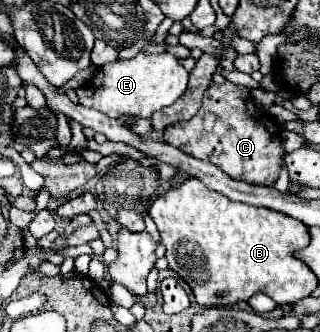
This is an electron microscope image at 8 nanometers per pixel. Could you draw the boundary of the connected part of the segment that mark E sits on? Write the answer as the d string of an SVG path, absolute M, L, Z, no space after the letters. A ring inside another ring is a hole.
M138 53L128 61L106 63L94 73L94 79L76 89L78 101L84 107L96 109L112 119L118 119L126 113L140 113L136 117L150 117L154 111L172 105L184 91L188 83L188 71L178 63L178 57L172 53Z

